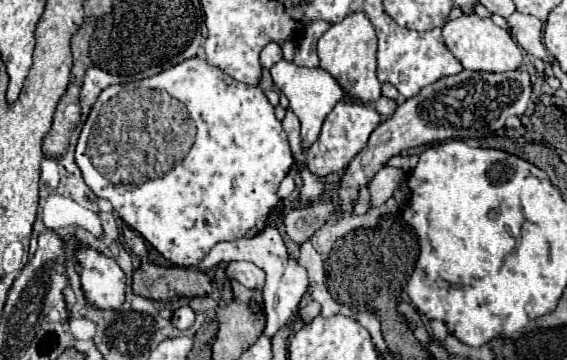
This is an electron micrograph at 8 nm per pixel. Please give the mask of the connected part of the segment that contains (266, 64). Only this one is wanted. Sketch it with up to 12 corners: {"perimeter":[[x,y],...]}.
{"perimeter":[[275,42],[263,48],[261,64],[271,70],[275,62],[283,60],[281,46]]}

